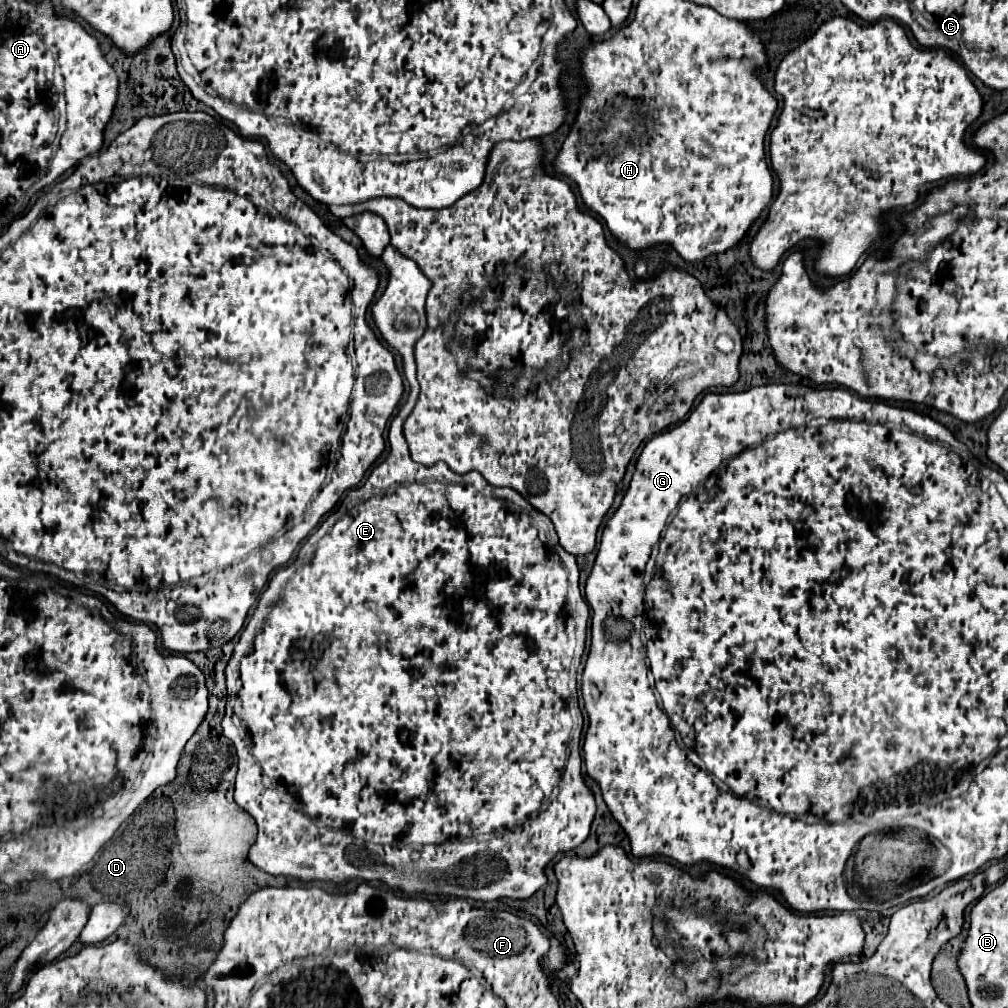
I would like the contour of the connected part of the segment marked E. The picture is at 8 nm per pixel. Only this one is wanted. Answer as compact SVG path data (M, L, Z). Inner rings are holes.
M385 246L381 260L385 262L385 266L391 272L387 290L383 292L383 296L377 300L377 304L373 306L373 320L377 330L381 332L381 336L401 352L403 356L403 372L405 378L409 382L409 398L407 402L401 406L401 410L397 412L397 416L391 422L389 428L389 446L391 452L385 458L385 462L381 462L377 468L373 468L373 472L369 474L367 482L359 488L359 490L351 490L347 494L347 498L341 502L341 506L329 514L329 518L319 526L319 530L307 538L307 542L301 546L295 562L291 562L287 568L281 568L273 580L269 582L267 590L263 592L259 606L255 608L255 614L251 616L249 624L245 626L245 630L239 636L239 642L235 646L235 652L227 664L227 710L223 716L223 734L235 744L237 750L237 758L239 758L239 770L237 770L237 782L235 782L235 802L245 808L257 822L259 828L259 836L255 840L255 844L249 850L249 860L261 868L267 874L273 876L291 876L297 880L333 880L333 882L343 882L349 878L363 878L367 882L371 880L381 880L391 888L401 888L405 892L427 892L427 894L447 894L447 896L457 896L457 898L473 898L473 900L497 900L497 898L529 898L533 896L539 888L543 888L547 884L547 876L545 876L545 868L551 862L551 858L559 852L569 852L573 848L577 848L579 844L583 844L589 836L591 830L591 822L595 816L595 800L591 790L585 786L583 778L581 778L581 756L579 756L580 739L583 729L583 717L578 705L578 692L577 692L577 671L581 662L581 654L585 650L585 628L587 628L587 620L589 620L589 606L583 600L581 592L579 592L579 568L575 562L575 556L571 556L569 552L565 552L559 542L557 542L557 534L553 530L553 522L547 520L547 516L539 510L535 510L529 502L527 502L527 510L513 506L511 512L511 502L501 500L495 496L495 488L491 484L485 482L485 478L479 472L469 472L469 474L455 474L453 470L449 470L449 466L445 466L445 462L437 462L433 466L421 466L417 462L411 460L405 436L403 436L403 422L405 418L411 414L417 396L419 396L420 386L415 376L415 354L413 354L413 346L417 342L417 338L421 338L421 334L425 334L425 298L427 292L431 288L429 278L425 278L425 274L421 274L419 266L405 258L403 254L397 254L397 250L393 250L393 246ZM569 766L569 783L566 787L561 788L561 774L565 772L565 768Z

